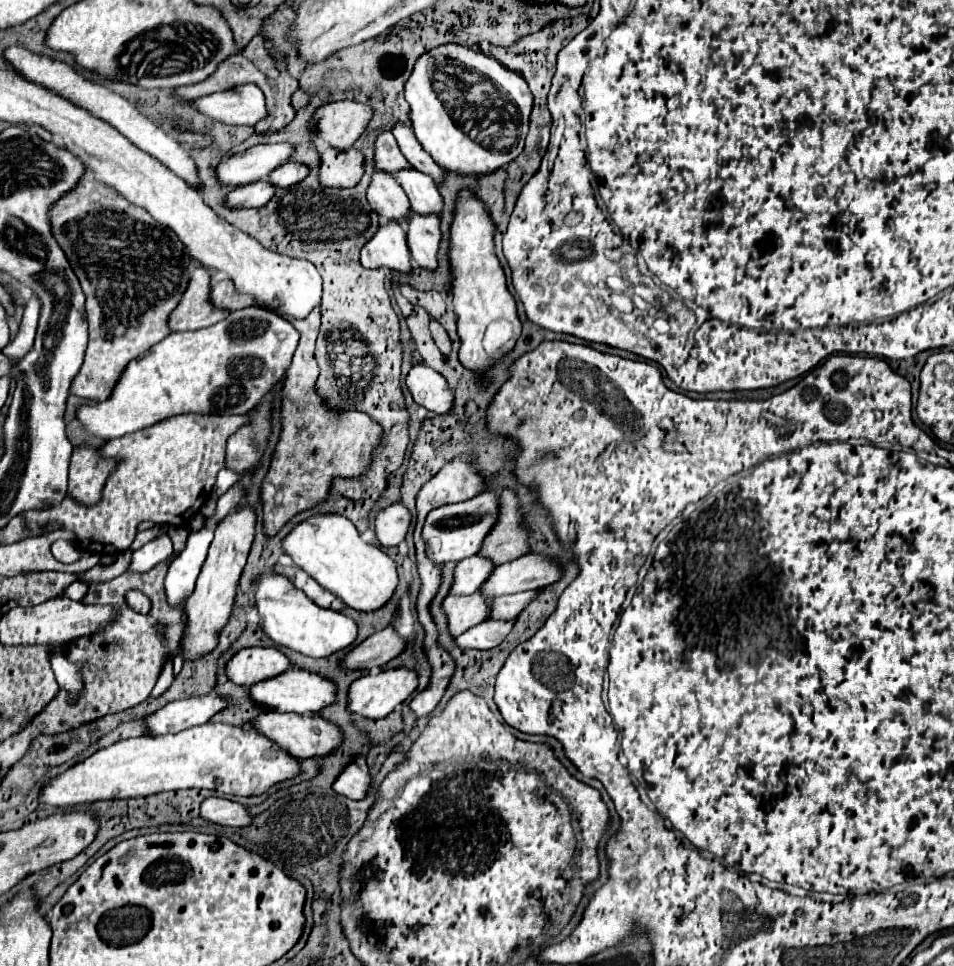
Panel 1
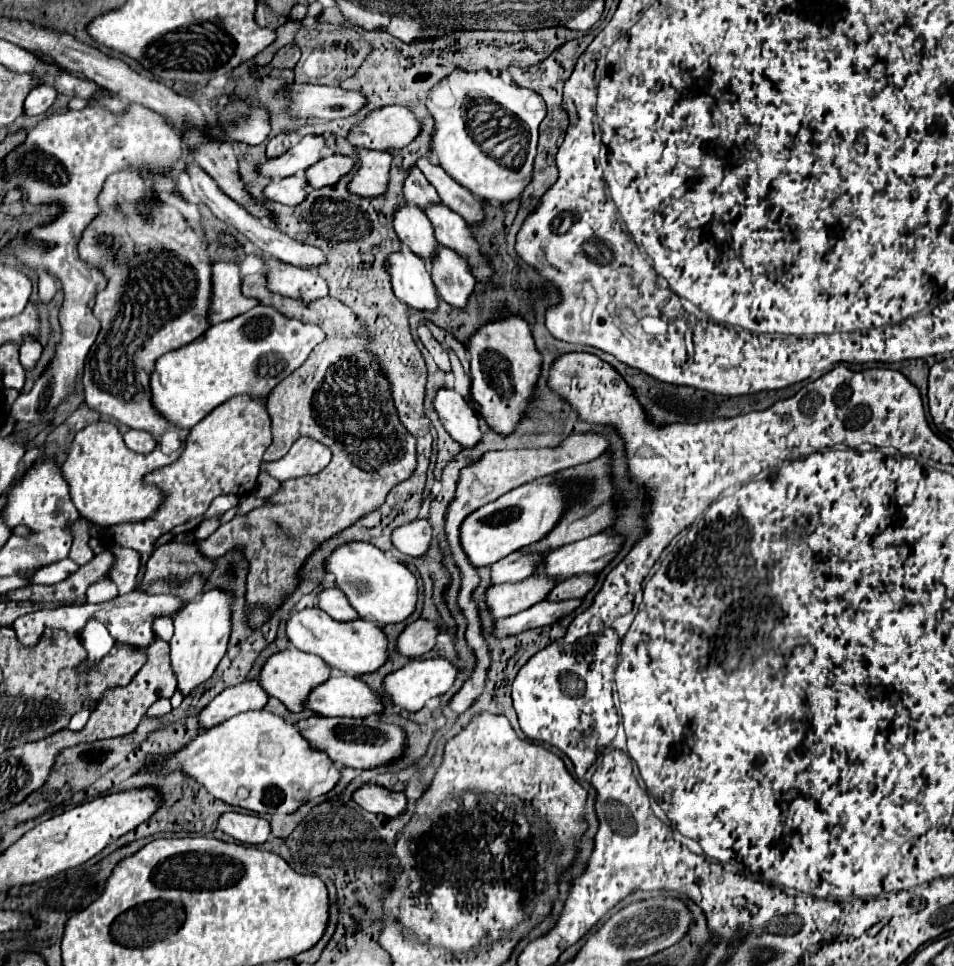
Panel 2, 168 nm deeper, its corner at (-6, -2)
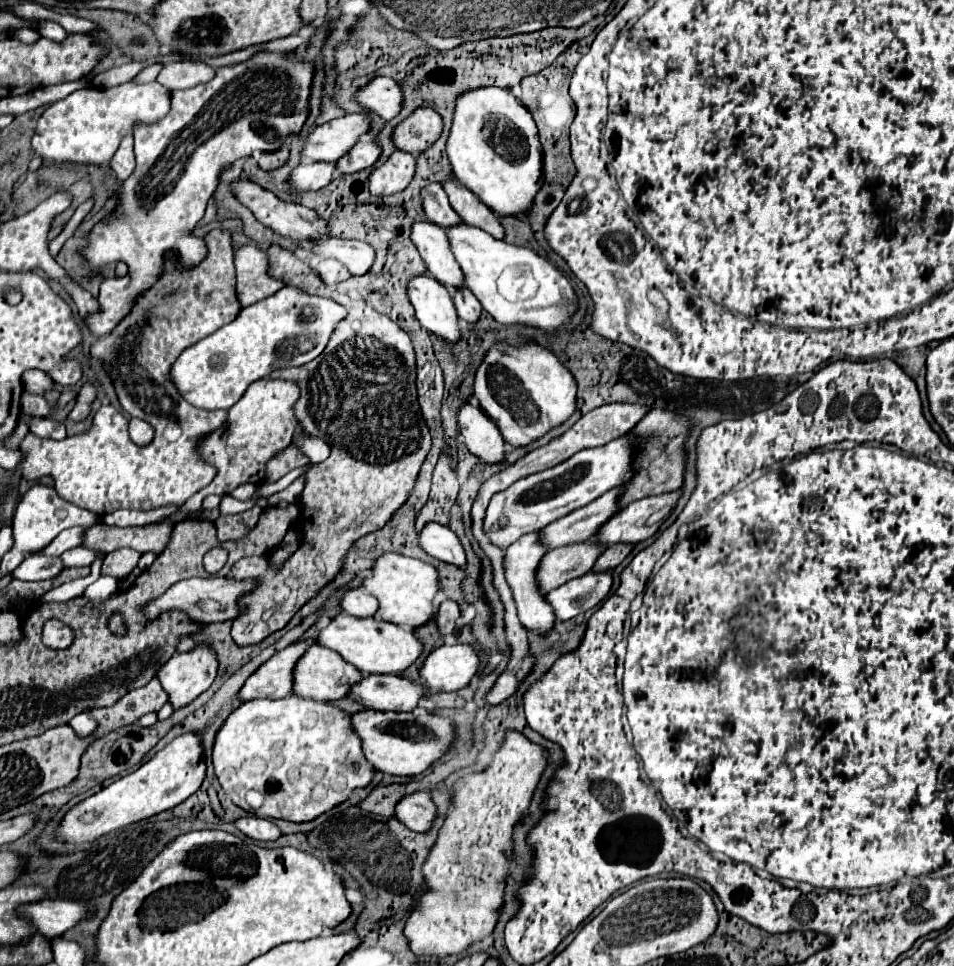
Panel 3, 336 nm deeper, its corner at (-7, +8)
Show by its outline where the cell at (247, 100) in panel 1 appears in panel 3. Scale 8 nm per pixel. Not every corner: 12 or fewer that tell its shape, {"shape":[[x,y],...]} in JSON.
{"shape":[[373,78],[357,92],[365,110],[391,120],[405,94],[397,80]]}

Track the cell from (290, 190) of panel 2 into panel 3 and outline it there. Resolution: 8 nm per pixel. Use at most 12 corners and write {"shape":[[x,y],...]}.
{"shape":[[335,162],[301,164],[293,170],[297,190],[321,190],[337,176]]}

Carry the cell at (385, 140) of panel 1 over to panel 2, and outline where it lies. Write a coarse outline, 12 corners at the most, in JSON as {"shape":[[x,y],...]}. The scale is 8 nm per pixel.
{"shape":[[416,168],[406,170],[404,198],[424,208],[438,192]]}

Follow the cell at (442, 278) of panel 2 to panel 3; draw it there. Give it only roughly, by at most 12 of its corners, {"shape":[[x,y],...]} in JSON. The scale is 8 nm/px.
{"shape":[[469,288],[453,296],[457,314],[465,322],[477,322],[483,308]]}

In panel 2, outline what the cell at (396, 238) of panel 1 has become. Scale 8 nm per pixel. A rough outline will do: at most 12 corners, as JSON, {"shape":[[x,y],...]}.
{"shape":[[408,246],[392,252],[386,270],[400,302],[436,308],[424,260]]}

